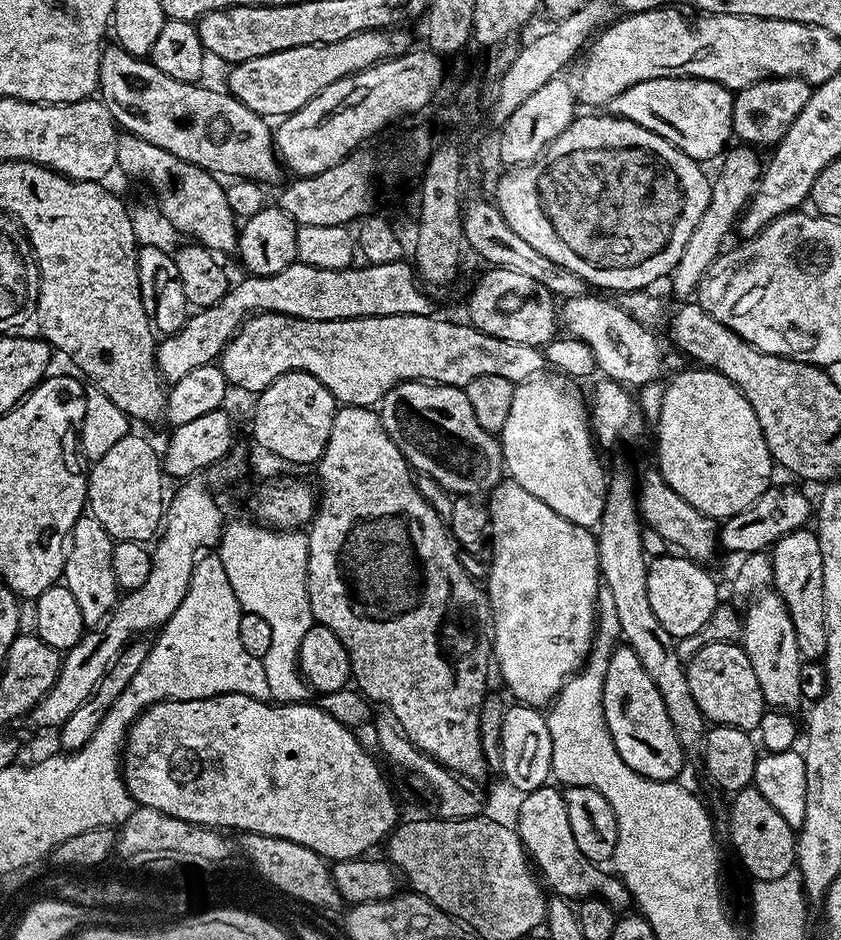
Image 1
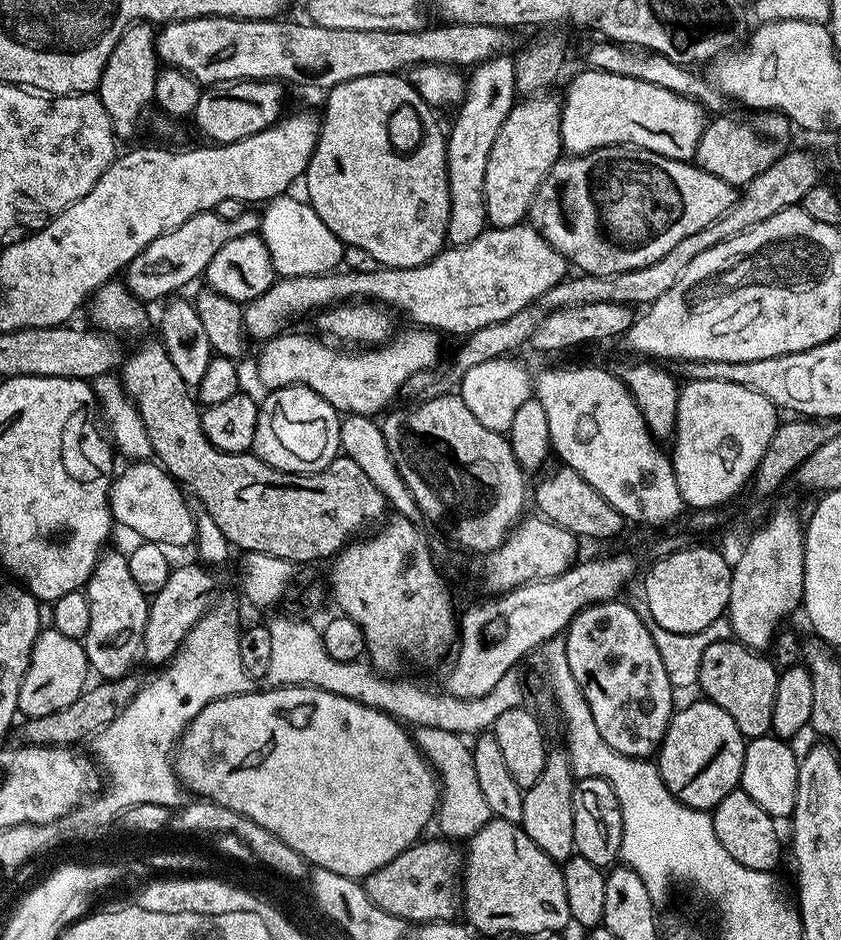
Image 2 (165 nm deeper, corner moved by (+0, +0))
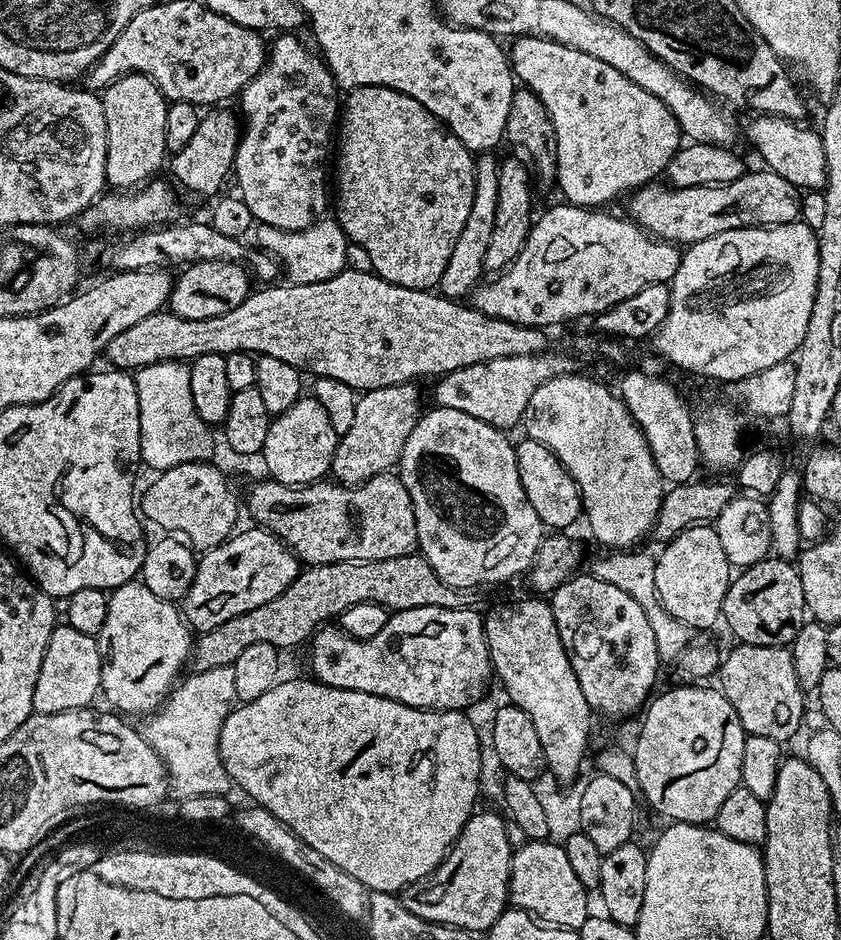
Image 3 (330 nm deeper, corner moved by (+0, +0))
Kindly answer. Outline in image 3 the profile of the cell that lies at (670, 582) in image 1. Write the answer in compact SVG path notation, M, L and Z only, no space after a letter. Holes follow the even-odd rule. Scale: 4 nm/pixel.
M696 524L667 541L655 557L655 581L662 606L693 630L708 628L721 619L723 599L734 576L728 562L725 537L719 534L712 524Z

